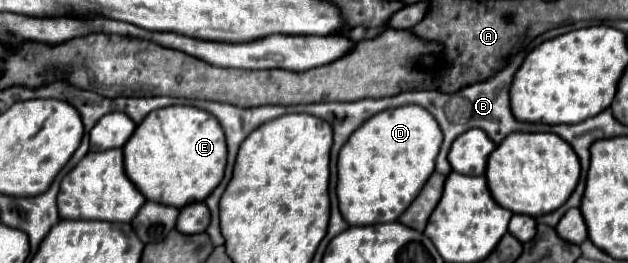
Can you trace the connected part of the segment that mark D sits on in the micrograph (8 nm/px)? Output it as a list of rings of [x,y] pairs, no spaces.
[[[420,105],[386,109],[364,121],[338,155],[336,193],[342,217],[350,225],[396,221],[432,175],[440,143],[442,131],[436,119]]]

